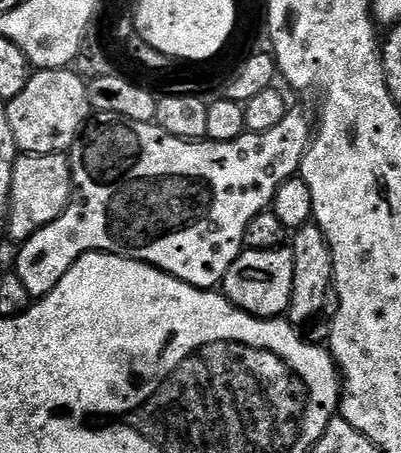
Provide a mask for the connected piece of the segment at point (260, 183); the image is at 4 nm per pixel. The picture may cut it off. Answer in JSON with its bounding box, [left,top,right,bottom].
[16,107,316,298]

